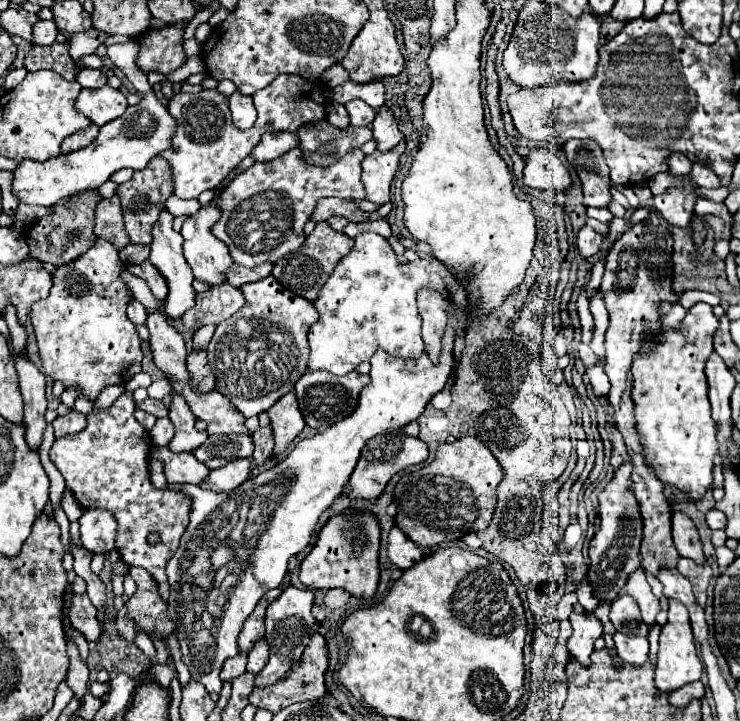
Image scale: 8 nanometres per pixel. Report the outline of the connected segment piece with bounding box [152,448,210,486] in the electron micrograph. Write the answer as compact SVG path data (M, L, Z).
M154 448L152 458L158 458L164 462L164 474L168 482L176 484L200 484L204 478L208 478L208 468L194 458L194 454L180 452L174 454L168 448Z

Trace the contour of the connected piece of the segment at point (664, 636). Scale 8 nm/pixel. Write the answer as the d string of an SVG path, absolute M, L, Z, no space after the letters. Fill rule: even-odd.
M670 602L668 610L668 624L662 626L660 632L660 650L658 650L658 664L656 664L656 688L662 692L674 692L684 684L696 682L702 678L704 664L696 654L696 644L692 636L692 628L688 626L688 610L678 602Z

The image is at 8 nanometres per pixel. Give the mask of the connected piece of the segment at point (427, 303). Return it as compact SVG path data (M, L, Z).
M420 290L418 294L418 310L422 316L422 338L426 344L426 354L428 358L432 358L432 362L438 362L442 350L442 336L448 324L448 300L444 300L442 294L436 294L432 290Z

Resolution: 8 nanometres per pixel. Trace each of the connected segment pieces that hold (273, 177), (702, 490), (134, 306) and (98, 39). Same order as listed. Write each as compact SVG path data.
M294 148L272 162L256 162L234 178L220 196L222 216L212 232L228 244L236 264L258 266L262 262L276 264L282 256L290 254L304 244L304 224L310 220L316 202L326 196L336 198L366 198L360 182L364 152L360 148L350 150L344 158L332 166L314 166L302 158L302 150Z
M696 304L688 310L678 332L662 330L660 338L652 342L654 348L648 356L638 356L632 364L634 426L644 462L664 486L688 494L690 502L702 500L712 486L712 460L718 454L716 422L710 416L704 374L706 360L712 354L716 326L718 318L712 314L712 306Z
M138 300L130 302L130 306L128 306L128 318L134 324L146 324L146 310L144 310L144 306Z
M96 28L80 32L80 34L72 34L70 56L72 56L74 64L80 64L84 56L94 54L98 50L98 46L102 46L106 40L108 40L108 34L96 30Z

